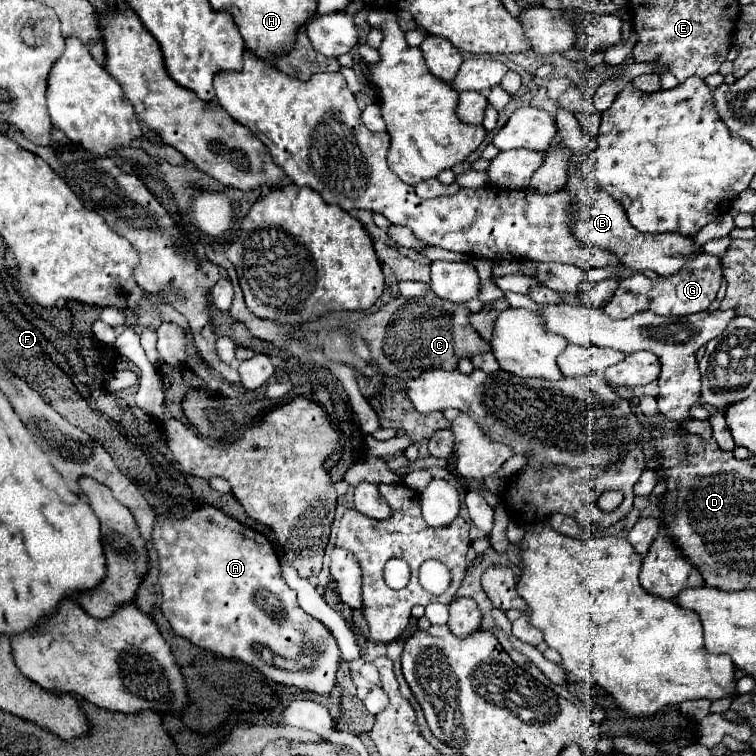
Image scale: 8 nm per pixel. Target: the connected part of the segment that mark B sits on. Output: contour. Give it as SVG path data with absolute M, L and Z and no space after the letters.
M580 173L568 175L568 183L564 189L572 191L576 195L576 199L574 199L574 213L576 213L574 233L580 239L580 243L582 245L598 245L598 247L612 251L624 263L624 267L630 267L636 271L652 269L662 277L670 277L670 275L676 275L690 257L702 253L702 247L698 247L694 243L694 237L680 235L680 233L636 231L630 225L624 207L616 199L612 199L612 195L608 195L606 191L600 191L600 193L588 191L584 185L584 175L580 175Z

